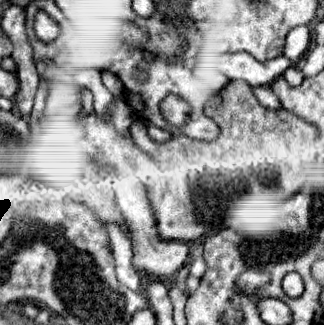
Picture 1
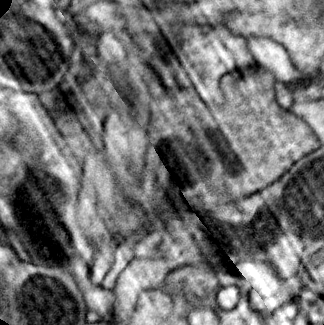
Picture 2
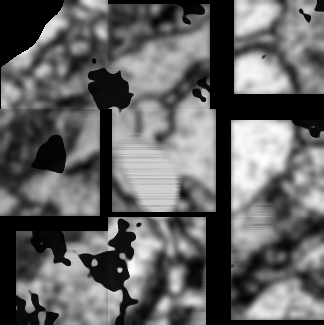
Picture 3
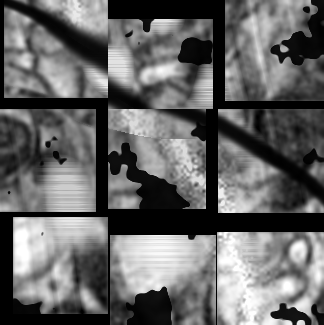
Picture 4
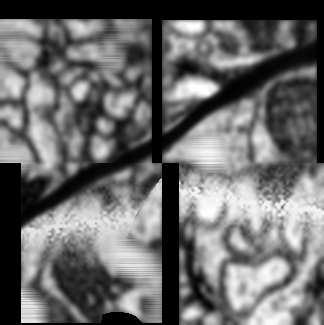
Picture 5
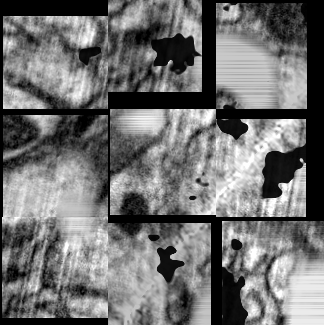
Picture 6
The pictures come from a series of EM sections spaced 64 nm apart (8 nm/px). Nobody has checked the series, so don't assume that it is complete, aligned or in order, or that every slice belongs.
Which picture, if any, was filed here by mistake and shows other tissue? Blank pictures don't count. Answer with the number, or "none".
3

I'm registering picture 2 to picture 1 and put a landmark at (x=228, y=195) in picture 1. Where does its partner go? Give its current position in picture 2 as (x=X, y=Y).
(x=189, y=166)

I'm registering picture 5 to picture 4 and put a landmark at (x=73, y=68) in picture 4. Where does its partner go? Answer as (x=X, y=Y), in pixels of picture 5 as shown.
(x=57, y=140)

